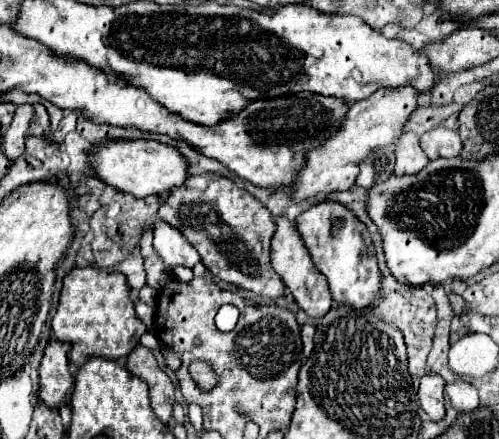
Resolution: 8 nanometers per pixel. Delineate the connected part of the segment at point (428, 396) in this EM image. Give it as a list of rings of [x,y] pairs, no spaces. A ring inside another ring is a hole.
[[[428,374],[420,380],[420,390],[418,390],[420,406],[424,412],[430,416],[430,420],[438,422],[444,418],[444,380],[438,374]]]

